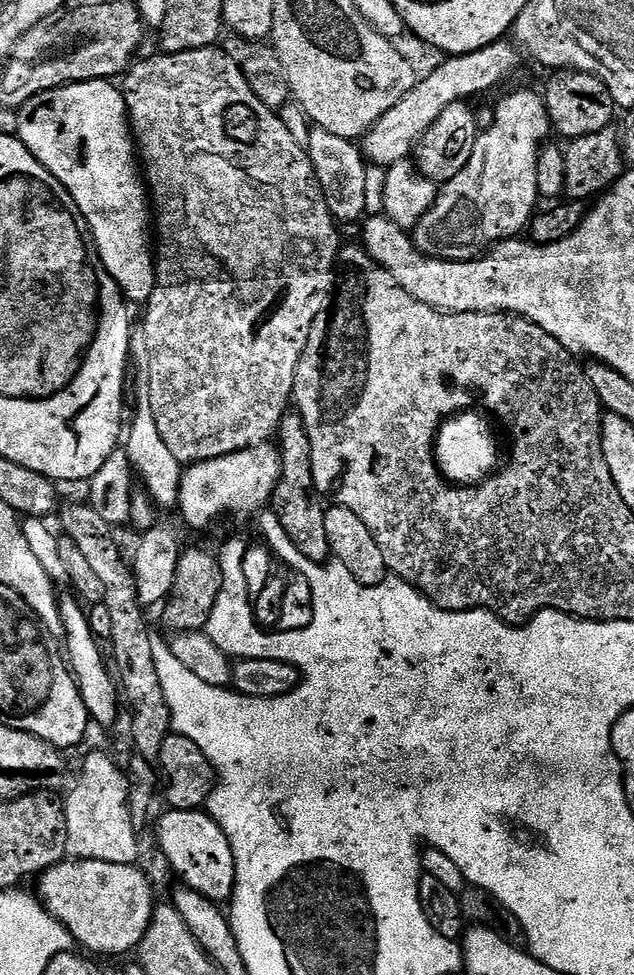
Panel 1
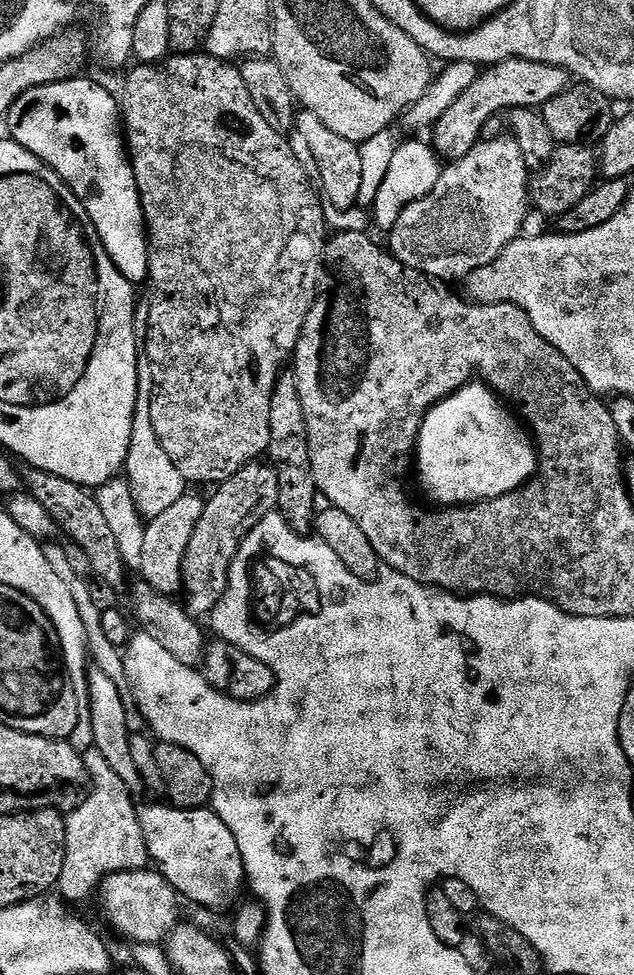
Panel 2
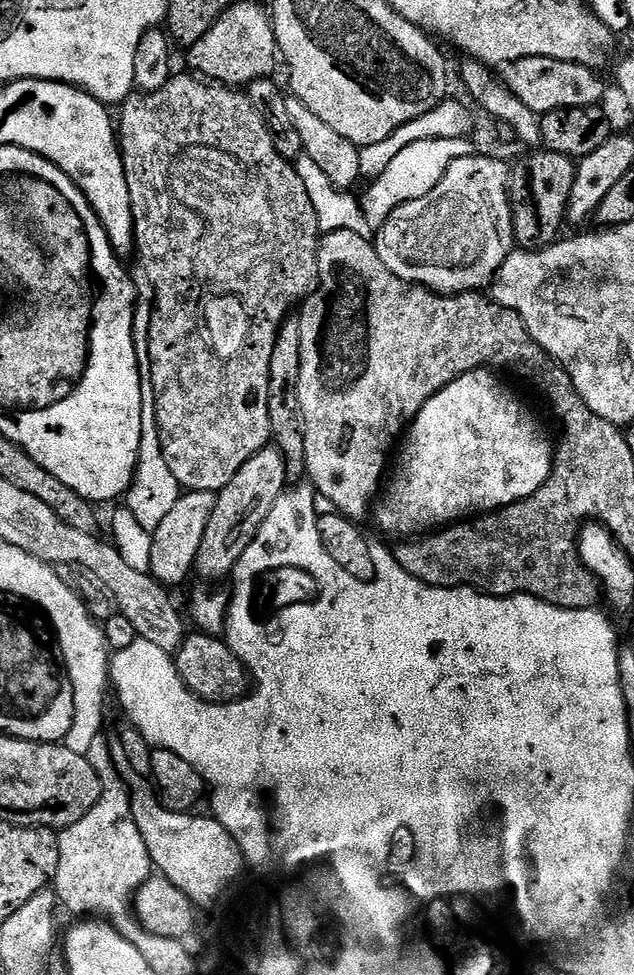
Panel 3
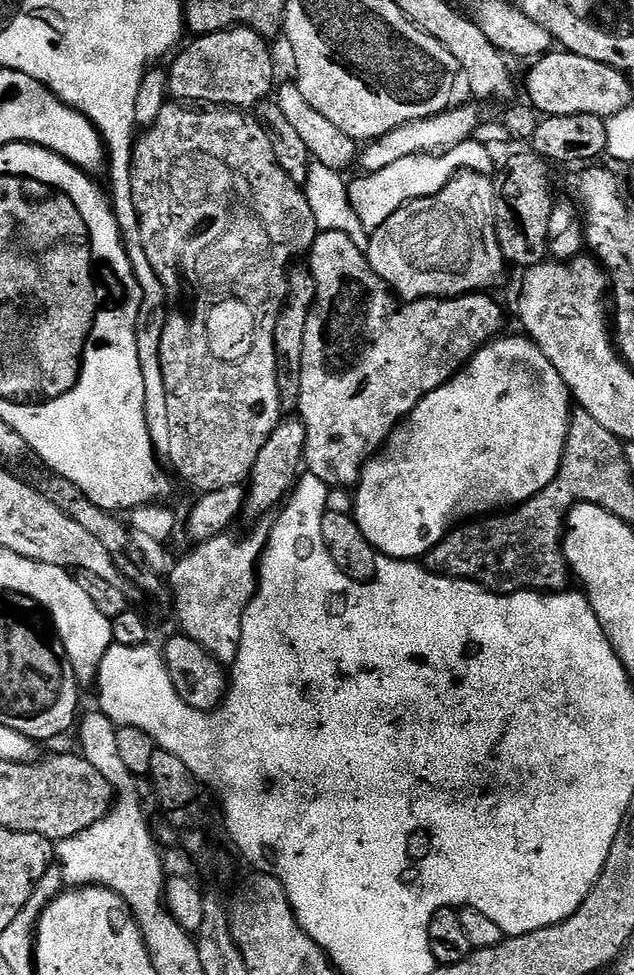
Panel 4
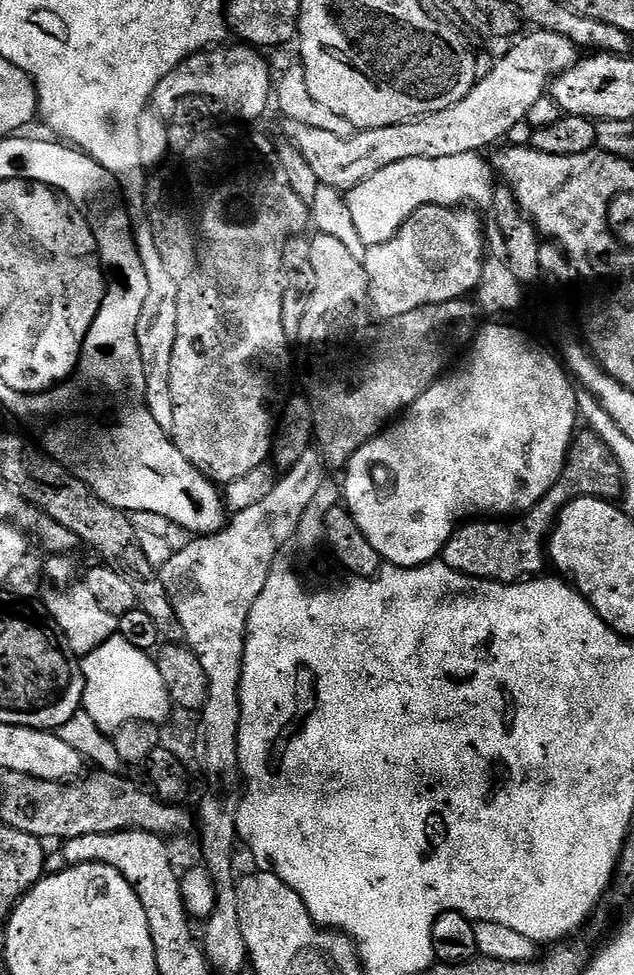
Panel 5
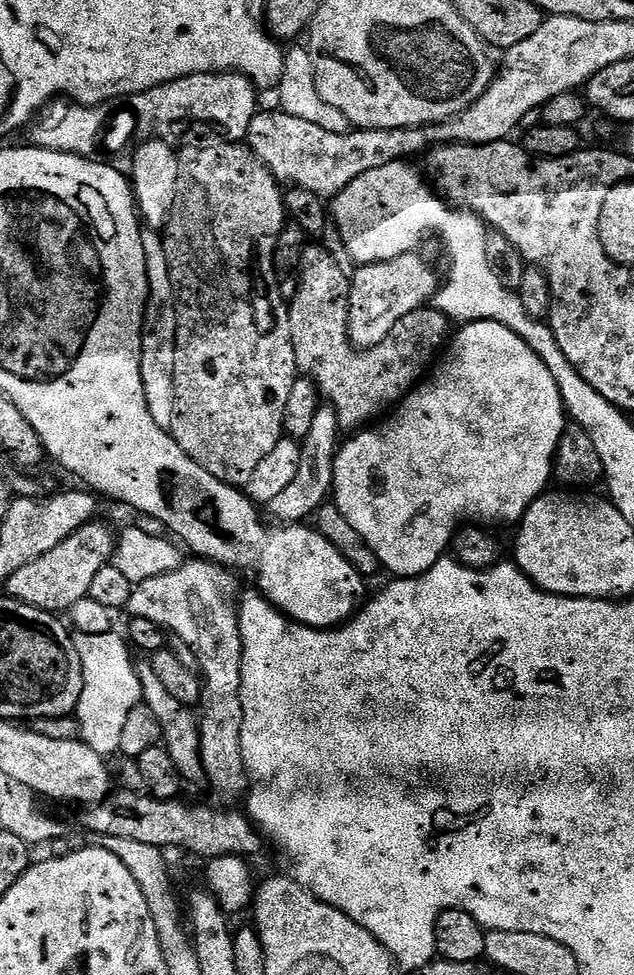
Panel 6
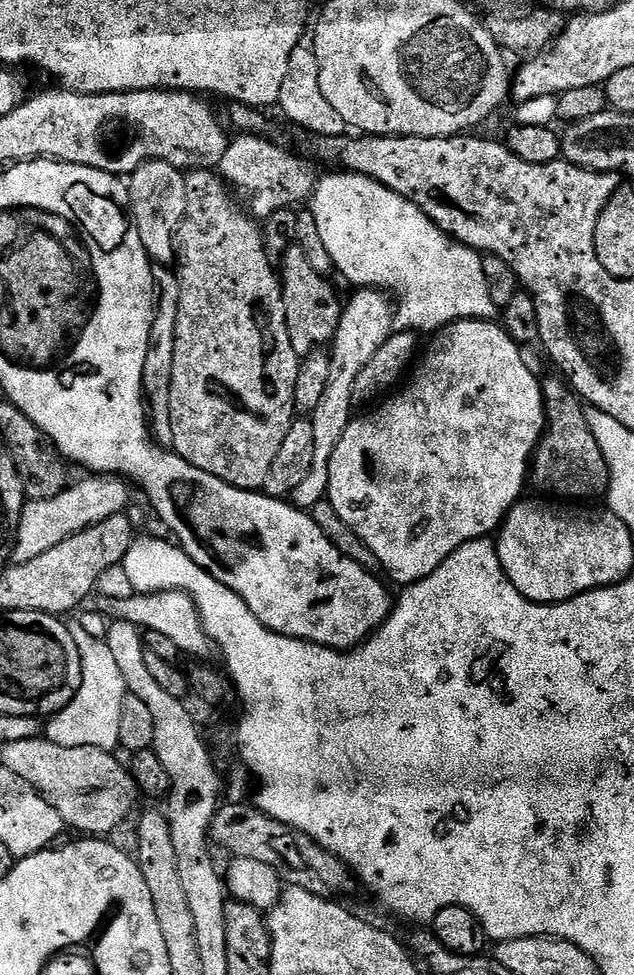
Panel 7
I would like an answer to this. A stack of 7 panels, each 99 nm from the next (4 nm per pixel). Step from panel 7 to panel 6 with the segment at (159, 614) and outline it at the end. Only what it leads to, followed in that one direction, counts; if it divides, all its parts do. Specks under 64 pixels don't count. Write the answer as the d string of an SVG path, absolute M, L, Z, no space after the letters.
M199 558L191 559L185 559L174 570L139 581L130 594L126 612L129 617L150 618L150 622L158 622L160 628L178 635L194 650L200 663L200 676L202 677L198 723L200 726L200 757L204 774L207 783L212 783L222 795L243 797L249 791L250 781L242 758L244 639L240 636L240 613L238 611L238 597L241 595L242 588L236 585L237 573L225 568L223 564L214 564L211 560Z

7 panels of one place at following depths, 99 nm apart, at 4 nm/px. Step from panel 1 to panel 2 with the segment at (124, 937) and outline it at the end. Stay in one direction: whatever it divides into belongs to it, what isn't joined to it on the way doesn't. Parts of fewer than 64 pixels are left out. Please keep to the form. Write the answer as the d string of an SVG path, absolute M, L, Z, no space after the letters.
M140 868L137 872L115 872L104 877L99 886L99 896L104 903L104 916L120 936L132 944L163 945L168 936L181 923L181 897L170 886L164 875L155 870Z

